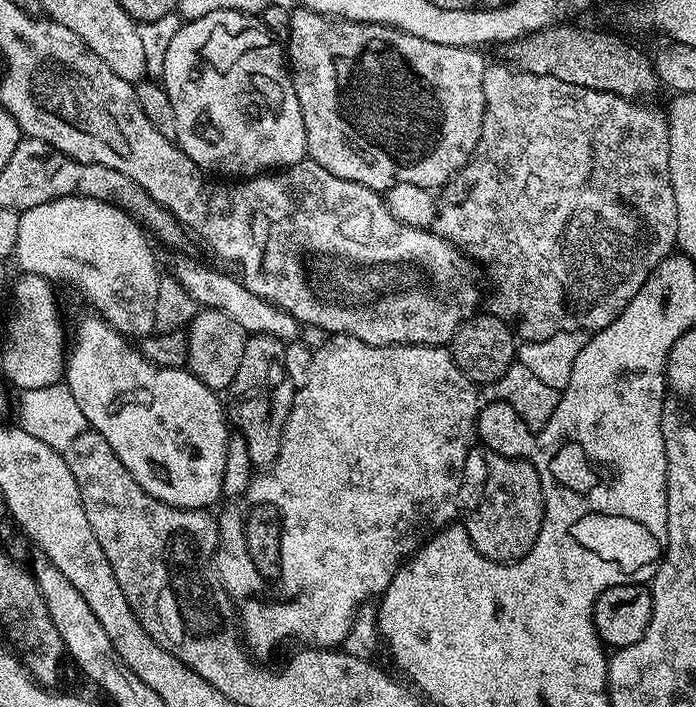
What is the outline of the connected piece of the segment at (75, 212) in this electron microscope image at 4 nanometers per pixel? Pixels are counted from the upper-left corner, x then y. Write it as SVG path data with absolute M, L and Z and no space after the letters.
M74 195L63 196L20 213L14 260L20 263L18 268L21 273L42 275L51 282L69 280L70 283L77 284L84 291L85 298L96 307L93 309L99 316L125 336L151 336L161 277L161 273L156 272L156 256L148 245L149 237L145 229L123 207L116 206L112 209L110 205L108 200Z

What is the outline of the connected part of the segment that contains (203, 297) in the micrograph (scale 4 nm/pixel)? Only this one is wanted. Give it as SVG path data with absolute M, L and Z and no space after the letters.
M180 256L176 260L176 265L170 268L171 275L175 276L178 283L188 291L190 298L195 300L200 308L213 308L222 310L234 318L249 334L270 334L274 338L291 342L301 339L302 325L286 310L277 308L268 300L263 300L258 294L254 294L235 275L227 276L224 272L219 272L216 268L207 268L204 264L195 264L192 260Z

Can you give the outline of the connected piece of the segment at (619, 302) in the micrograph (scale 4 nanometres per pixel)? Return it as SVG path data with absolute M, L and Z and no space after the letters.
M489 63L485 67L484 77L482 78L482 94L486 98L486 106L484 107L484 121L482 122L480 141L471 160L443 188L439 189L434 231L442 238L449 240L451 244L455 244L465 256L473 261L479 262L481 260L482 263L488 264L489 270L492 271L492 280L496 283L496 289L493 290L492 297L489 300L487 297L487 311L497 316L500 320L504 320L521 341L554 338L554 334L559 332L587 332L589 334L598 332L601 328L610 326L610 322L614 322L614 318L618 318L618 314L622 314L622 310L628 305L630 298L634 298L634 294L638 294L638 290L642 290L646 278L650 278L650 274L658 266L658 262L662 262L666 257L673 255L674 249L677 247L678 206L674 206L674 186L670 186L670 134L668 133L668 121L661 109L659 112L656 108L647 108L644 105L647 103L627 100L618 94L610 94L602 90L590 90L582 86L574 86L570 82L562 82L558 78L513 70L507 63L504 64Z

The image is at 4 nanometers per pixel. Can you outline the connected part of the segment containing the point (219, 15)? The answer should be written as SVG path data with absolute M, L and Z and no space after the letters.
M214 10L197 20L181 23L178 34L170 38L170 47L166 49L166 62L162 83L166 94L170 94L170 102L174 105L176 119L175 141L195 164L208 174L219 174L224 178L251 178L267 173L269 170L283 170L305 159L308 154L306 146L306 126L302 122L302 110L298 106L298 94L294 94L294 86L286 63L286 52L281 41L269 32L259 15L238 10Z

